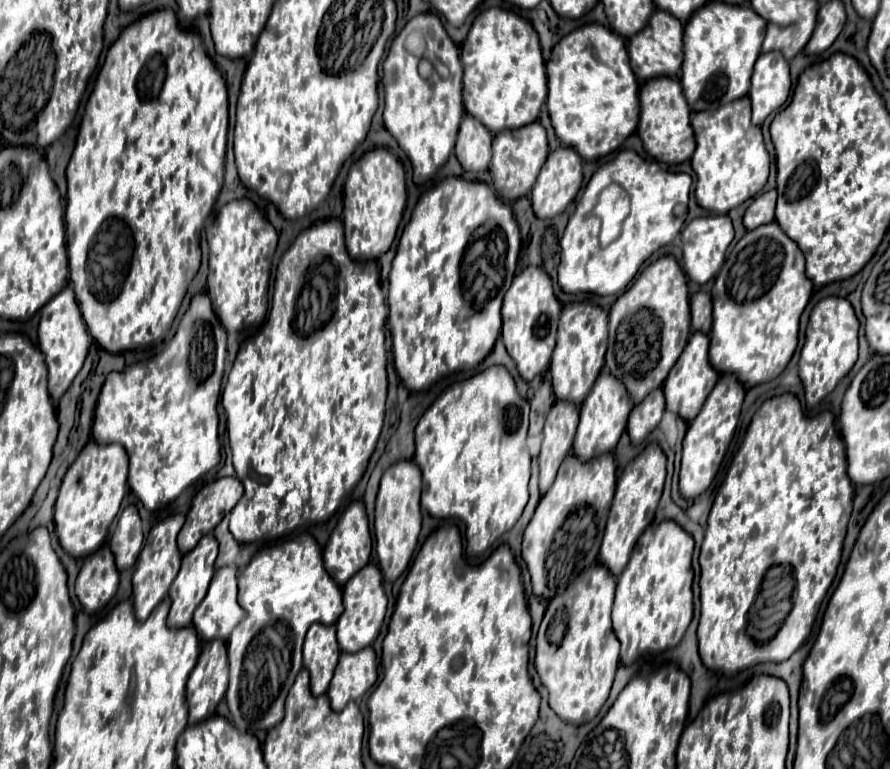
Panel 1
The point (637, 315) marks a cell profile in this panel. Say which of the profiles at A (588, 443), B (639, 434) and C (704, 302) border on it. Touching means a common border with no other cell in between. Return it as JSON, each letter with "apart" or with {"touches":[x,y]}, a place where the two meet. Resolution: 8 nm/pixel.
{"A":{"touches":[621,383]},"B":{"touches":[647,394]},"C":{"touches":[690,314]}}

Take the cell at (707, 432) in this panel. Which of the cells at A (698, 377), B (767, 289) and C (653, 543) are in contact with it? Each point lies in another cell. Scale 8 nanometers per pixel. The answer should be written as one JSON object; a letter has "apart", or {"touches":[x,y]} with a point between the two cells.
{"A":{"touches":[705,399]},"B":{"touches":[736,378]},"C":"apart"}

